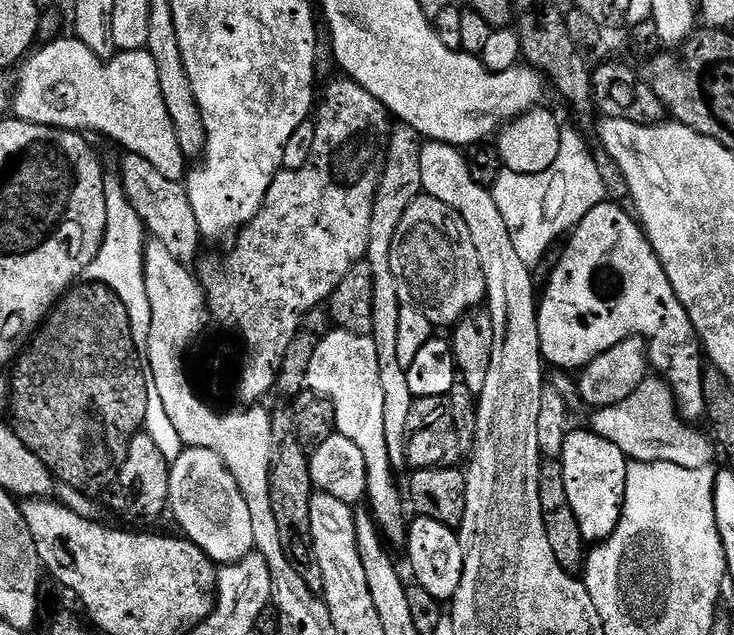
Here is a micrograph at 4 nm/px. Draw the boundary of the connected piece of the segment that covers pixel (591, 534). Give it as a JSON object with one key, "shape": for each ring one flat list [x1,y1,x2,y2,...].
{"shape":[[572,430,564,438,564,485,568,491,568,504,580,520,580,533,585,541,607,540,624,516,624,495,628,489,630,467,630,460,624,456,627,456,625,449,616,441,593,430]]}

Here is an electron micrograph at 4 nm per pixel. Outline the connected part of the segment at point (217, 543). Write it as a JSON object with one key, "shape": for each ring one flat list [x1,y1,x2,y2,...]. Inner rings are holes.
{"shape":[[185,447,172,464,170,512,180,516,187,539,193,540,220,566,236,564,256,547,252,508,227,462,214,448]]}

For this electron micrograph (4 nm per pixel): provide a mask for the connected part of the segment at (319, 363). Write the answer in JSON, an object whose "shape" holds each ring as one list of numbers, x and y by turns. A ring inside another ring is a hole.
{"shape":[[344,326,337,327,328,331,322,342,318,342,318,350,314,350,306,380,311,391,327,396,332,401,336,408,337,429,358,442,363,451,368,463,367,499,372,500,371,511,377,517,400,516,404,512,404,504,400,501,400,488,396,485,395,474,392,473,394,457,384,433,386,390,382,388,378,346,371,335,363,336,360,332,347,332,348,330]]}

